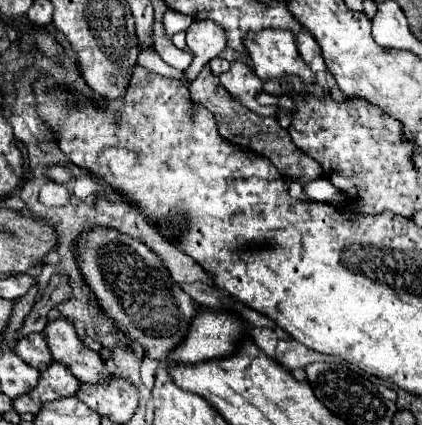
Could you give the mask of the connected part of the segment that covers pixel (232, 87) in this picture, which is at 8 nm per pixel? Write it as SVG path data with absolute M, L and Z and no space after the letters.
M232 62L230 70L220 74L220 82L230 94L234 94L246 108L254 110L256 114L274 116L278 112L278 108L274 108L274 106L270 110L268 106L256 104L254 96L262 90L262 80L256 76L256 72L250 66L246 66L242 62Z

